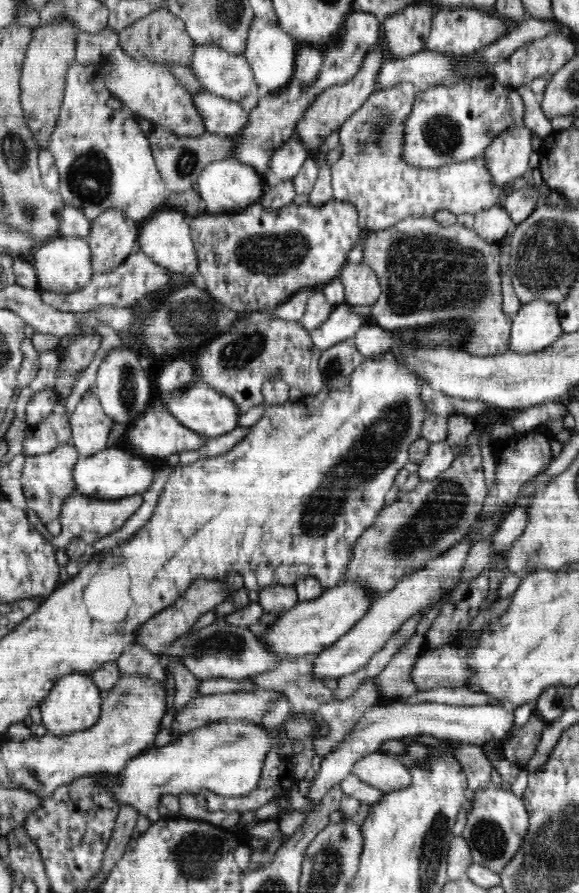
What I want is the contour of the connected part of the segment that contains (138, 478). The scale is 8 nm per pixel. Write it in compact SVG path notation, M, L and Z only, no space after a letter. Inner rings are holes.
M125 448L105 449L92 456L78 459L72 468L72 480L76 491L94 499L118 500L134 494L144 494L154 477L158 475L162 462L156 462L136 455Z

